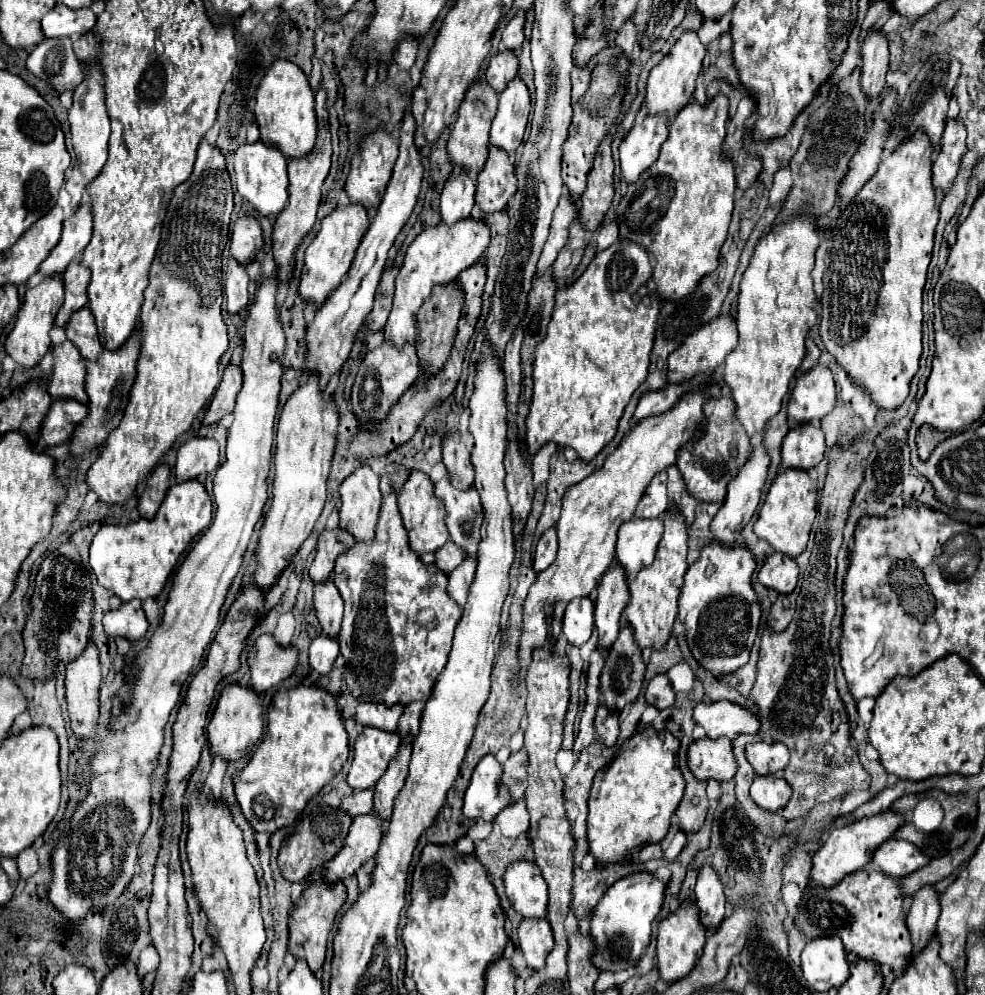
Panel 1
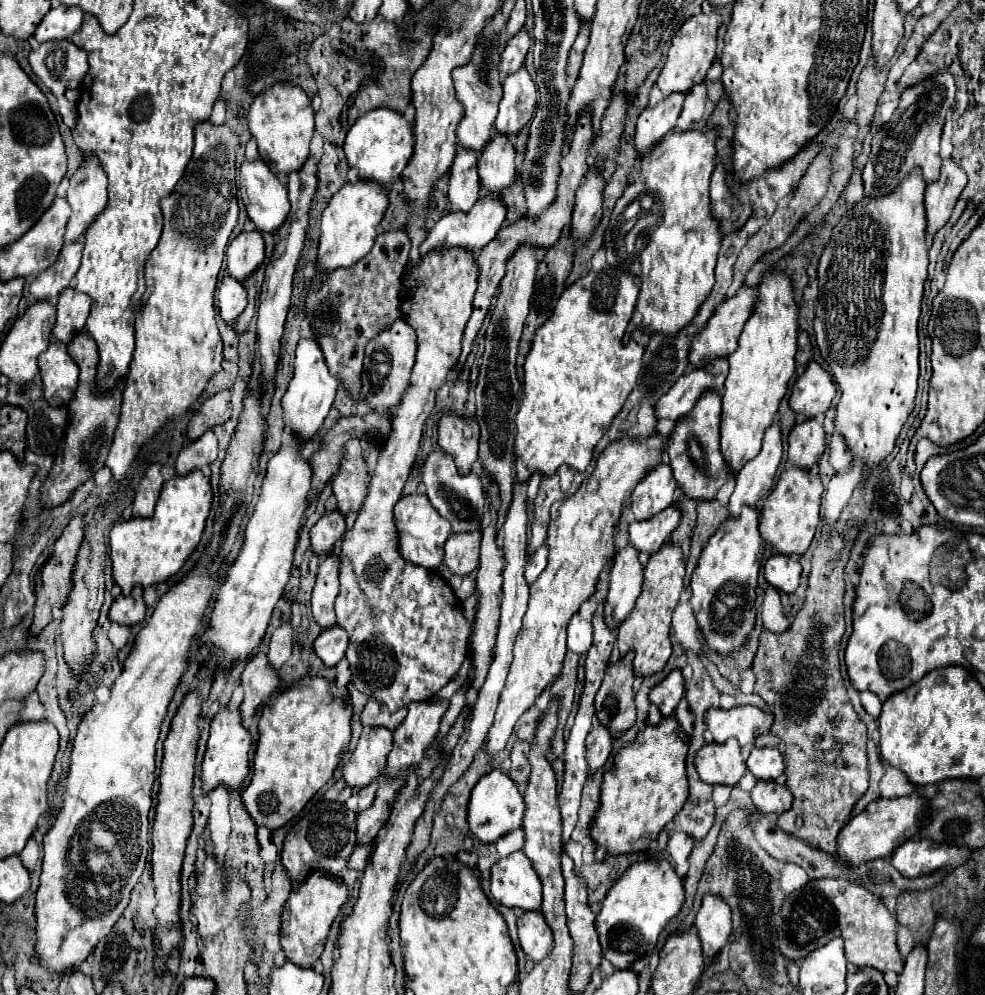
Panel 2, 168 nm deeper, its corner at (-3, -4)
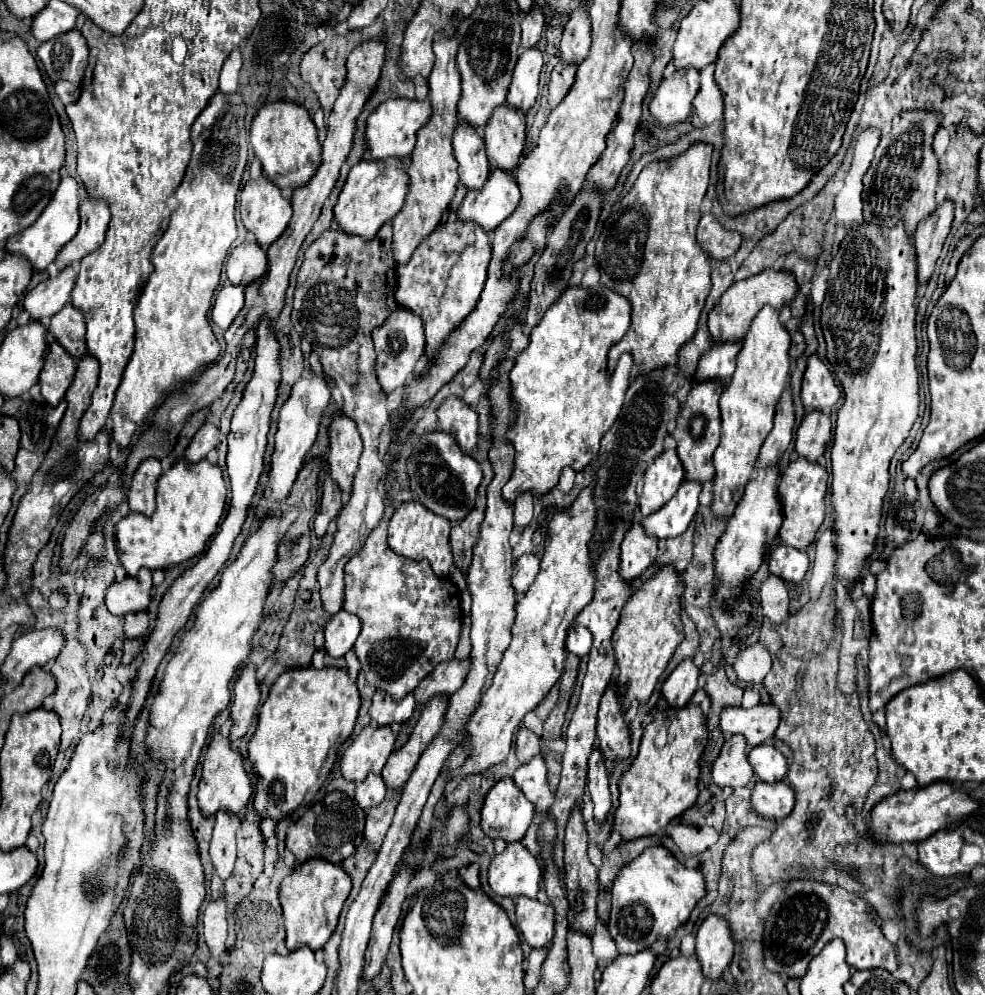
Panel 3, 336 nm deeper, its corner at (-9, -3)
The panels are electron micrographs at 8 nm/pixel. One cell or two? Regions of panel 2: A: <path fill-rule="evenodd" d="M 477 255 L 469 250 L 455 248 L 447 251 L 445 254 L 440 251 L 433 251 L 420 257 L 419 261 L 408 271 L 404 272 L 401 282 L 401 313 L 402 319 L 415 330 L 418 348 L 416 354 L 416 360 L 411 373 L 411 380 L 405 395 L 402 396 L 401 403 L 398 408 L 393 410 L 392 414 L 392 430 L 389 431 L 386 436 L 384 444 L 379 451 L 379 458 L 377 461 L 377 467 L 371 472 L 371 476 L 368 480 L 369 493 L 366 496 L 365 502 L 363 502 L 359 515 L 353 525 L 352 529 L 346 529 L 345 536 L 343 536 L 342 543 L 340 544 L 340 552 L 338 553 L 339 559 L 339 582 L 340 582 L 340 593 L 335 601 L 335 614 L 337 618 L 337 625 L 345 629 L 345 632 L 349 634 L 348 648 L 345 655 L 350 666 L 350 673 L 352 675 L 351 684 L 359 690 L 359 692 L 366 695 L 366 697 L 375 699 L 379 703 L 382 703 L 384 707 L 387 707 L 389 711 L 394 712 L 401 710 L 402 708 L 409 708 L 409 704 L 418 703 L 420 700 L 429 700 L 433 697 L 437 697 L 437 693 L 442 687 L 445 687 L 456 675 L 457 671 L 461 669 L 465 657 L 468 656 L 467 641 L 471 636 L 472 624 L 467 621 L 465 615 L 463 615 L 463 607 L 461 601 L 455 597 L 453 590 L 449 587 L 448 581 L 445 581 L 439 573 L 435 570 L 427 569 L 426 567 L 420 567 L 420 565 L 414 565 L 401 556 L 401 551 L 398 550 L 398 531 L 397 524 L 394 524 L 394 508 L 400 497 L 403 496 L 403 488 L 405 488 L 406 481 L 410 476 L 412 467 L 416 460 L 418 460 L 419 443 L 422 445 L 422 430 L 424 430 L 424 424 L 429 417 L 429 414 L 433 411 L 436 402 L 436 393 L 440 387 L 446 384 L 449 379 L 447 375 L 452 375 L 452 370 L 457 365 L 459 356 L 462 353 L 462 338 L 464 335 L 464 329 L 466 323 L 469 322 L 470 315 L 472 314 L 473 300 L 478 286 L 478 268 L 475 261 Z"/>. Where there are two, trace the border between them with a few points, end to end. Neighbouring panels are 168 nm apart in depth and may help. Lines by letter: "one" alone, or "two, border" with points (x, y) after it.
A: one

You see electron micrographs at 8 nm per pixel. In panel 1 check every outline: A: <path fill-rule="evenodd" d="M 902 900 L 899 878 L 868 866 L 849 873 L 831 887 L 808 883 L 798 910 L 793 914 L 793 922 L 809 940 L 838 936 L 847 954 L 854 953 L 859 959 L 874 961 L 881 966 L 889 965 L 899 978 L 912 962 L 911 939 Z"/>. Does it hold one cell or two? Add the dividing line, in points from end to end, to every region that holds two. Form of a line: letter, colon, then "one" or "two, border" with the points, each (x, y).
A: one

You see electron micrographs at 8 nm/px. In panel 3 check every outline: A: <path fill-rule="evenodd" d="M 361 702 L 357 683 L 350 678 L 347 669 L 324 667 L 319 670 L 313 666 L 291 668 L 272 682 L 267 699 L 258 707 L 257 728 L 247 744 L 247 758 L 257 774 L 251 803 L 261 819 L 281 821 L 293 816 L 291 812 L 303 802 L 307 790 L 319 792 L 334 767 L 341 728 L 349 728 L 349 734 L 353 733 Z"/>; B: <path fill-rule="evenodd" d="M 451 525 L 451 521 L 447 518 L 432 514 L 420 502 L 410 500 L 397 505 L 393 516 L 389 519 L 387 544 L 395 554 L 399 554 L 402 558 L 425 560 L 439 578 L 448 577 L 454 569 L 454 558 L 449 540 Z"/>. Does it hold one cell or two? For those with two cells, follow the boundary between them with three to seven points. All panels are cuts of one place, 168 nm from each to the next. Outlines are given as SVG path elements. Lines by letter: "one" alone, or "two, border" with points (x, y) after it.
A: one
B: one

